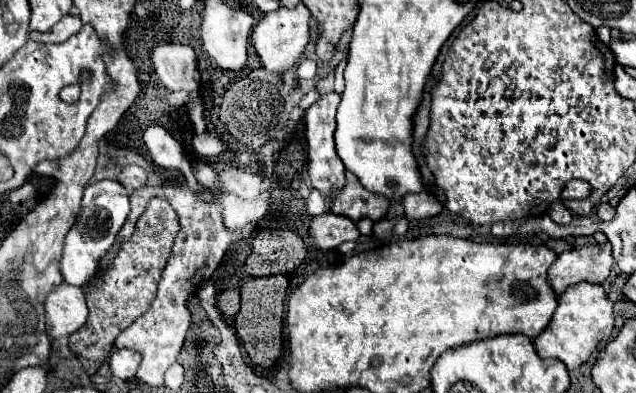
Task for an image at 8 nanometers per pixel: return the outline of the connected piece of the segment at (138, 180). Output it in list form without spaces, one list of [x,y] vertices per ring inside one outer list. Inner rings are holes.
[[[127,165],[121,173],[119,173],[119,179],[127,191],[135,191],[137,187],[143,187],[147,185],[147,171],[139,165]]]

